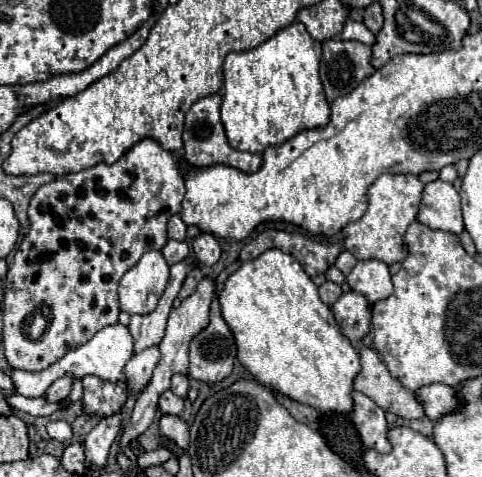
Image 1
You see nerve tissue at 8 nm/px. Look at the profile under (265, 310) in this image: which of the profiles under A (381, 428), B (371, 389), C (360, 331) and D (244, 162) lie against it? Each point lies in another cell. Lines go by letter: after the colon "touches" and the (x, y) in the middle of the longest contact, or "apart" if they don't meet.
A: touches (352, 401)
B: touches (359, 367)
C: touches (340, 329)
D: apart

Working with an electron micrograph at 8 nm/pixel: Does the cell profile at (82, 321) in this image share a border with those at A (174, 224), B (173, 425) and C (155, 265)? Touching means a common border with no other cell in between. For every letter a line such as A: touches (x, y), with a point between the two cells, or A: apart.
A: touches (167, 222)
B: apart
C: touches (126, 271)

